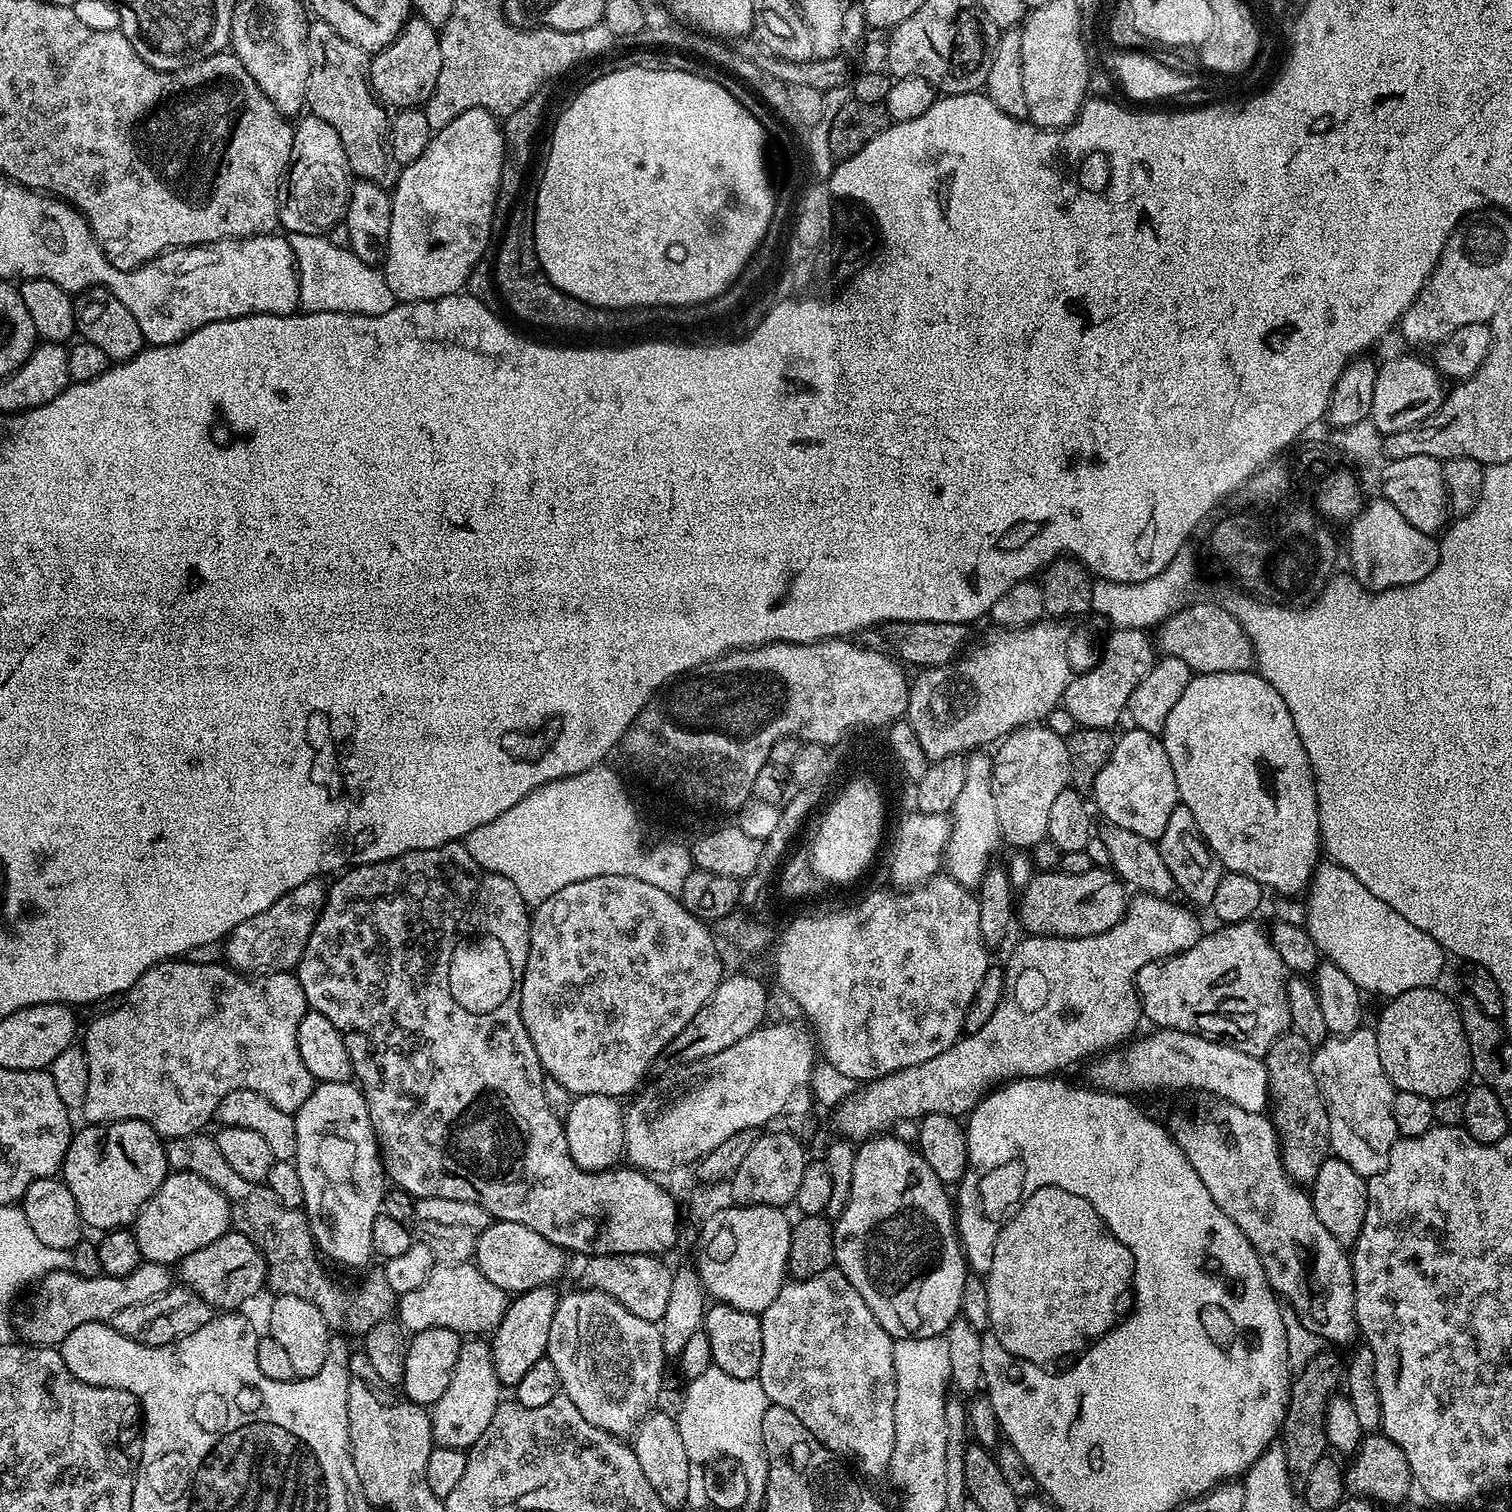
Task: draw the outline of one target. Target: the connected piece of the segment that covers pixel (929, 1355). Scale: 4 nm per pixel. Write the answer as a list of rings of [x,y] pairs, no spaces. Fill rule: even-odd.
[[[931,1336],[930,1338],[910,1338],[898,1340],[892,1345],[894,1350],[894,1374],[896,1375],[896,1401],[894,1402],[894,1450],[888,1463],[890,1477],[908,1494],[908,1500],[912,1504],[936,1504],[944,1506],[946,1502],[946,1448],[949,1442],[946,1426],[946,1404],[950,1397],[950,1346],[944,1336]]]

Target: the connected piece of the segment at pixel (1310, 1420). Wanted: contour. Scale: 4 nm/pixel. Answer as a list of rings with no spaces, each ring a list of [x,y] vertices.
[[[1321,1350],[1308,1362],[1305,1368],[1295,1373],[1292,1382],[1292,1391],[1288,1393],[1288,1414],[1284,1417],[1284,1427],[1282,1429],[1282,1447],[1291,1475],[1296,1478],[1304,1478],[1313,1466],[1326,1456],[1328,1448],[1328,1428],[1324,1425],[1324,1415],[1328,1412],[1328,1399],[1336,1392],[1336,1387],[1341,1387],[1342,1377],[1346,1372],[1345,1361],[1340,1361],[1332,1352]]]

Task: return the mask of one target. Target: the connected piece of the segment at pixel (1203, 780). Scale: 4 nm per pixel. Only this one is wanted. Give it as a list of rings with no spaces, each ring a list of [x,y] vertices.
[[[1252,670],[1193,675],[1186,694],[1170,710],[1168,728],[1166,747],[1179,782],[1180,800],[1194,814],[1200,833],[1225,869],[1246,874],[1284,896],[1311,885],[1322,857],[1316,777],[1295,718],[1279,690]]]

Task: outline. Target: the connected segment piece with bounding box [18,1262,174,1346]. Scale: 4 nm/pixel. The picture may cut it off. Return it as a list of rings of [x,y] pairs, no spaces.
[[[151,1262],[141,1263],[128,1276],[80,1276],[71,1270],[47,1272],[39,1281],[40,1297],[24,1325],[19,1325],[18,1336],[21,1341],[33,1346],[58,1346],[70,1334],[70,1330],[82,1328],[85,1324],[98,1324],[111,1321],[118,1310],[133,1308],[139,1304],[161,1296],[173,1287],[174,1276],[167,1267]]]

